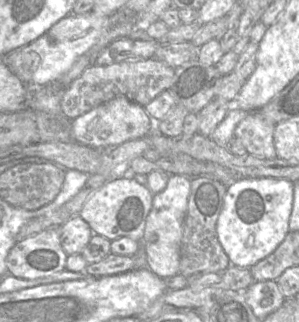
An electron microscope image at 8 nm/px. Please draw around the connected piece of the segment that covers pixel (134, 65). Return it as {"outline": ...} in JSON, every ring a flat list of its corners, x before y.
{"outline":[[156,59,122,61,109,65,92,64,65,87,61,110,67,118,73,119,117,96,125,96,145,106,171,87,174,76,175,68]]}

